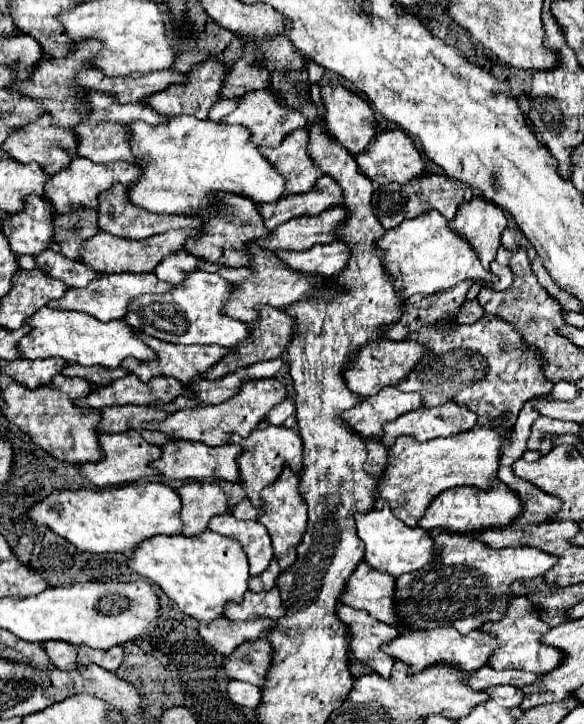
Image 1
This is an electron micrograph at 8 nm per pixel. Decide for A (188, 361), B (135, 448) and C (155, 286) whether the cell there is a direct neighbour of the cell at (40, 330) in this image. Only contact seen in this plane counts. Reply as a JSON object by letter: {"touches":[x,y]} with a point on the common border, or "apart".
{"A":{"touches":[146,345]},"B":"apart","C":{"touches":[86,313]}}

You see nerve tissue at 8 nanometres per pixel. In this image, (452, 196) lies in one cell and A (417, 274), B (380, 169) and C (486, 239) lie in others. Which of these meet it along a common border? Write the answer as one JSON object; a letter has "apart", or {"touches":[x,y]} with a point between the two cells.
{"A":{"touches":[419,215]},"B":{"touches":[403,183]},"C":{"touches":[460,206]}}

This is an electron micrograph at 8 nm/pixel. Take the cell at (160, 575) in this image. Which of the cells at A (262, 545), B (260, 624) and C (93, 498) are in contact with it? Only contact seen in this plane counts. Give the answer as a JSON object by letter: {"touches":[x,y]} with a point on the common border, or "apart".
{"A":{"touches":[238,543]},"B":{"touches":[212,620]},"C":{"touches":[151,537]}}

